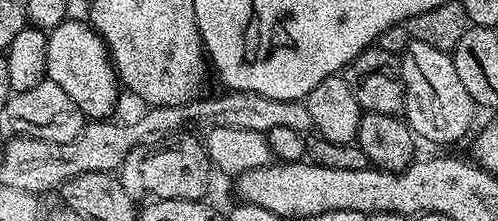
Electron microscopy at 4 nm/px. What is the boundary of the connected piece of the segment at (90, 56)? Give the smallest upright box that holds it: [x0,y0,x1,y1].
[47,21,117,120]

